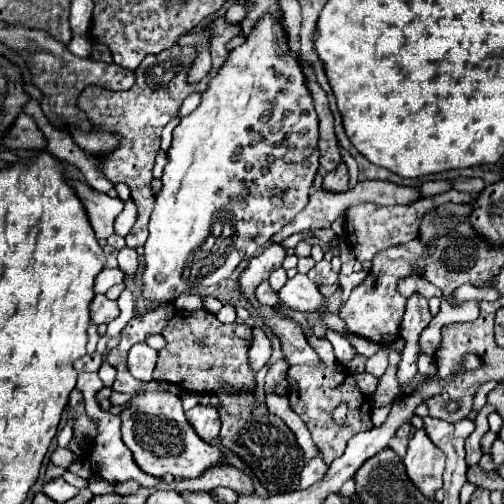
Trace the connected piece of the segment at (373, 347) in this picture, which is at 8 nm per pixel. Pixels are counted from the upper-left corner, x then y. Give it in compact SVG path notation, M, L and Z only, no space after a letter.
M345 332L343 336L348 339L351 345L356 349L357 353L362 354L367 358L371 357L383 347L382 344L377 344L376 342L373 342L367 338L347 332Z

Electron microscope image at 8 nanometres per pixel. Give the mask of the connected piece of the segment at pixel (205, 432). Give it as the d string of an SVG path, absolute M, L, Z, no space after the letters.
M197 404L195 408L187 410L187 420L205 442L211 442L213 438L217 438L219 428L221 428L221 418L219 418L217 408Z

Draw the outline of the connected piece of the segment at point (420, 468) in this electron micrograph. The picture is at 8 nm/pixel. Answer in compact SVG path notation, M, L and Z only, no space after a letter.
M419 428L411 436L403 464L413 484L427 498L433 498L435 490L439 490L443 484L441 474L445 468L445 454L441 454L441 450L433 446L431 438L425 434L425 428Z

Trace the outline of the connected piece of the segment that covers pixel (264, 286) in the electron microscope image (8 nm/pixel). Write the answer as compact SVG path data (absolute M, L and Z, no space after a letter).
M267 280L261 282L261 284L257 286L255 296L257 296L257 300L259 300L261 304L267 304L267 306L275 306L275 304L279 304L279 296L271 290L271 286L269 286Z

